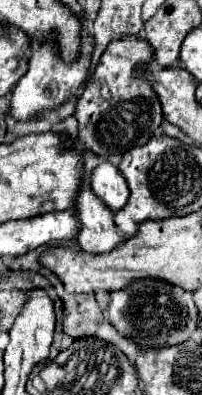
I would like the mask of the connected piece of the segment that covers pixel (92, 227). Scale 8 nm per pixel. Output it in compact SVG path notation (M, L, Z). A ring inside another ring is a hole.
M83 181L83 189L75 201L75 211L81 221L81 229L77 235L81 251L103 253L115 249L125 241L125 237L113 223L111 209L107 209L105 203L93 195L87 181Z

